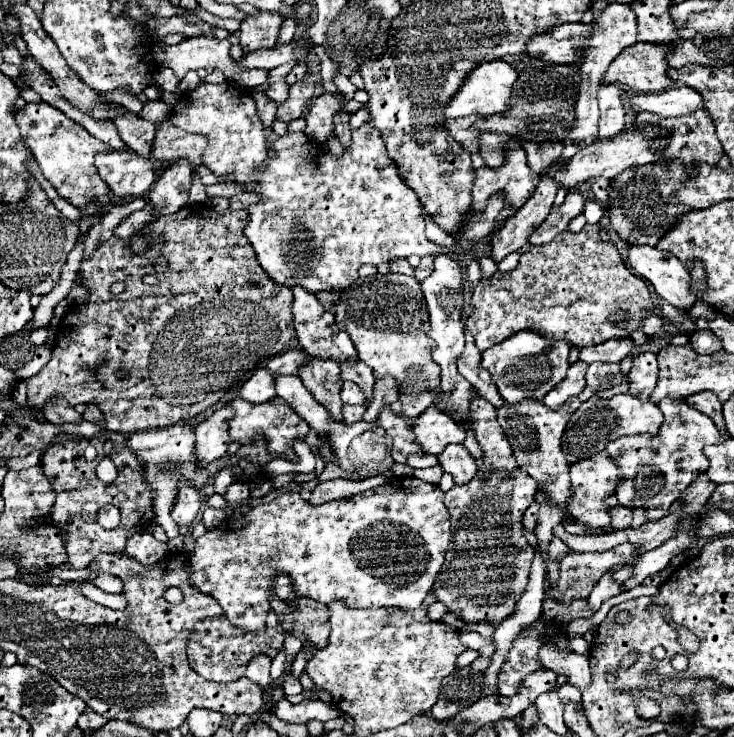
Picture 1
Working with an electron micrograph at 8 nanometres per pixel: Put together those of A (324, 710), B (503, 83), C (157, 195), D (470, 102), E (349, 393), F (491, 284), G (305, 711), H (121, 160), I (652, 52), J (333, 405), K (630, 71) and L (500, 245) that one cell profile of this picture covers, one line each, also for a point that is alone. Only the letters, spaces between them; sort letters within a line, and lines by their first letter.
A G
B D
C
E
F
H
I K
J
L

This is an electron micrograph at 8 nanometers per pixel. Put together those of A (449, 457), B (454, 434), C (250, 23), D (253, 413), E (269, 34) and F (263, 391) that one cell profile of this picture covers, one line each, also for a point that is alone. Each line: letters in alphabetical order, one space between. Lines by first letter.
A
B
C E
D
F

